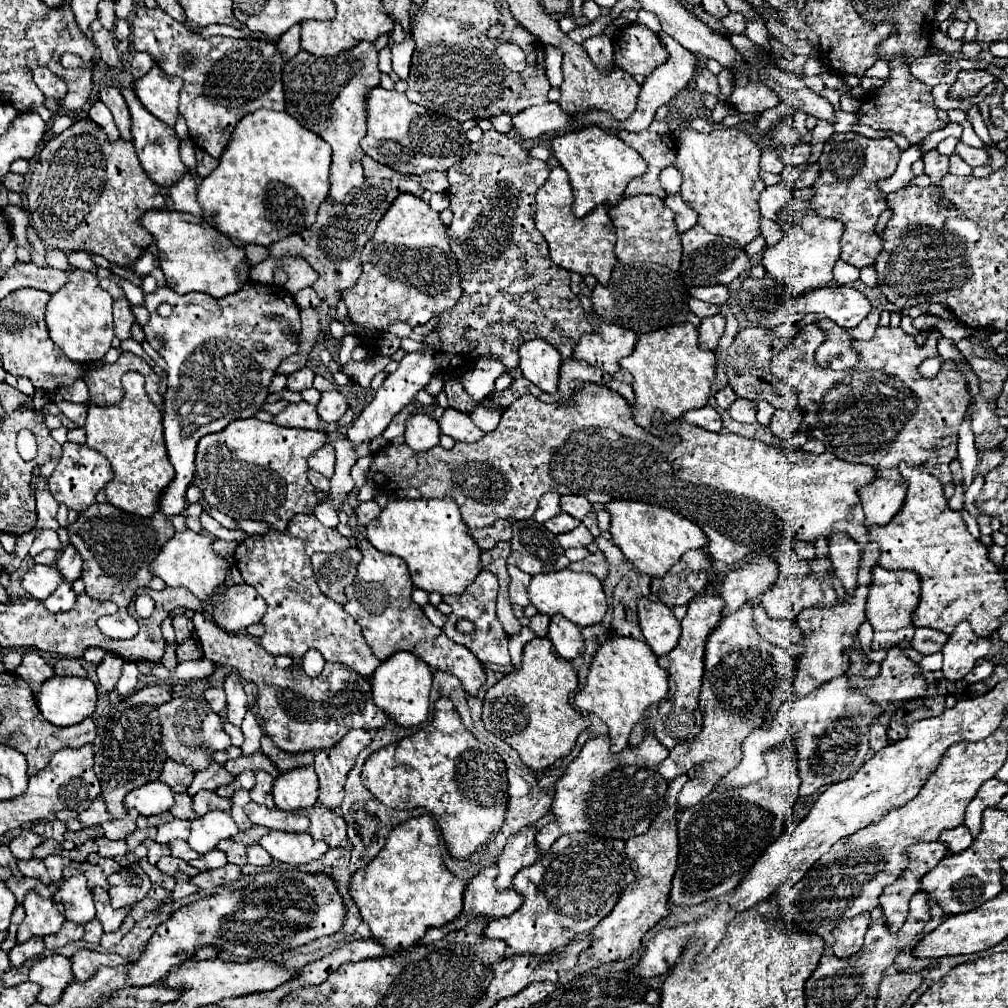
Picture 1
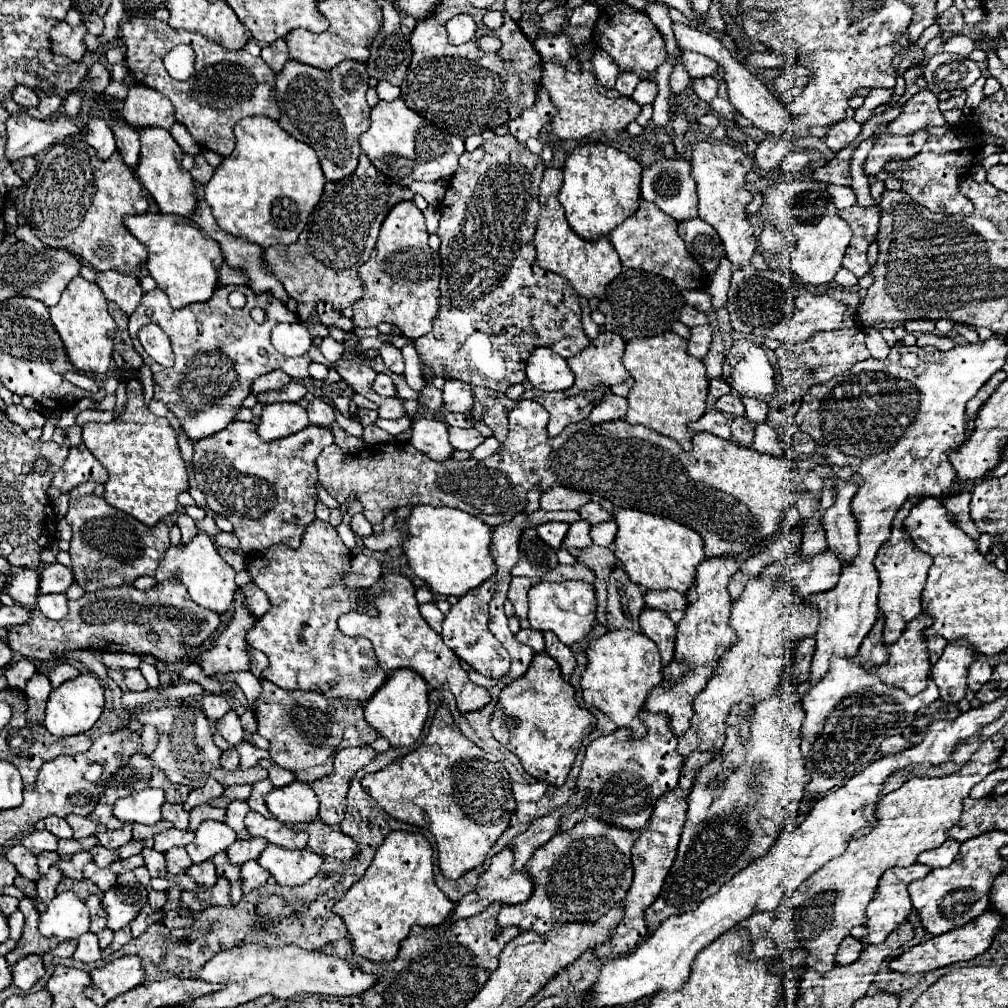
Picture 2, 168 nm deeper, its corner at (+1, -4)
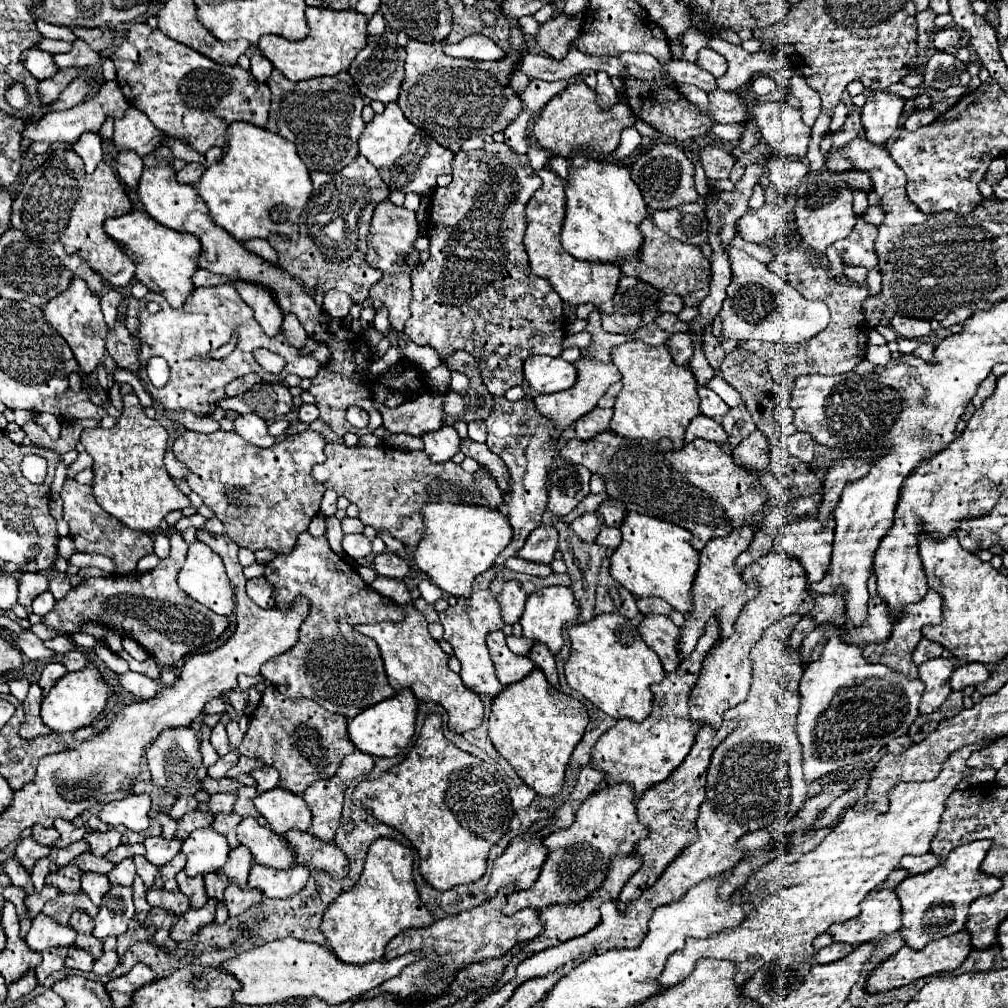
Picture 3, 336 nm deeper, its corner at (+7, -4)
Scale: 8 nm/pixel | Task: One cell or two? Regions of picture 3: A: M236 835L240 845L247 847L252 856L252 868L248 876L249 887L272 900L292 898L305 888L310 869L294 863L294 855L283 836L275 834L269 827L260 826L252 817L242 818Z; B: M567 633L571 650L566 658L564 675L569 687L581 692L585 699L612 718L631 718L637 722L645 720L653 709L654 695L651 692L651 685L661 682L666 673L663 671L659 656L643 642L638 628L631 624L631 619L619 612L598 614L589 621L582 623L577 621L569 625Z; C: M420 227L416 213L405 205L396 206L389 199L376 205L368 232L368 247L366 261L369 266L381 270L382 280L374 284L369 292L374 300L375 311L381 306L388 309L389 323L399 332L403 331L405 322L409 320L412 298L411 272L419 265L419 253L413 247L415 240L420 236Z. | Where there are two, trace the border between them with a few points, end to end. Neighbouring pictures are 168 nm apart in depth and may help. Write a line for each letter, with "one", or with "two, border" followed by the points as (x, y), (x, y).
A: two, border (252, 863), (269, 866), (275, 870), (288, 868), (294, 864)
B: one
C: one

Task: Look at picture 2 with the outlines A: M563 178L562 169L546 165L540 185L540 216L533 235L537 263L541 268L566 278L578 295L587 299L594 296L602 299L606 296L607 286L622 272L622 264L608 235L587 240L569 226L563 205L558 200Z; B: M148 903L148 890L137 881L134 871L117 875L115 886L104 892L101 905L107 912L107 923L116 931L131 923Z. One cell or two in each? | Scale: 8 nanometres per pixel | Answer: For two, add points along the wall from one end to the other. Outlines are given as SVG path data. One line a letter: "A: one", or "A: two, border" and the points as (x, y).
A: one
B: one

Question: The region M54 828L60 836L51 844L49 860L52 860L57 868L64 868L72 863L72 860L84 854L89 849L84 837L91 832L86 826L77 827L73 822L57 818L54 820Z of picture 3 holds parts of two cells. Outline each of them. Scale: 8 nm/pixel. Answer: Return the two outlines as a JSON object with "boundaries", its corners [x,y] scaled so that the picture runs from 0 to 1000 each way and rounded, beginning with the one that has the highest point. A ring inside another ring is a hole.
{"boundaries":[[[[57,812],[54,813],[54,821],[59,825],[60,829],[56,835],[51,837],[52,841],[66,841],[69,837],[83,832],[90,825],[90,822],[85,819],[76,820],[72,815]]],[[[83,832],[77,833],[72,837],[69,837],[68,840],[64,841],[52,841],[50,840],[51,845],[49,846],[49,853],[52,853],[57,861],[63,861],[67,859],[68,856],[71,856],[71,853],[83,847],[88,842],[86,834]]]]}

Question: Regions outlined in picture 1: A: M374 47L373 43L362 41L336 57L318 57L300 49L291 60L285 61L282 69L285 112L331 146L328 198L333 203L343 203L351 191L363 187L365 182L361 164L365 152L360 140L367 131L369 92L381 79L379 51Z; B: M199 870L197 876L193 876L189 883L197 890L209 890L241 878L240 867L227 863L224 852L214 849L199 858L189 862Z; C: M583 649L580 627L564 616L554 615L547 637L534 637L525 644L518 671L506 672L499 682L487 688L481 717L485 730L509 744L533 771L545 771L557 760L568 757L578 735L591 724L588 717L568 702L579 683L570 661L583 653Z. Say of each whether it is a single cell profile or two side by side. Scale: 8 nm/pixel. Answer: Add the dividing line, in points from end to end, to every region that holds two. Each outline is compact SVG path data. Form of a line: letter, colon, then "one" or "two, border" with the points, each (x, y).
A: one
B: two, border (227, 863), (222, 867), (199, 872)
C: two, border (547, 636), (552, 646), (569, 661)

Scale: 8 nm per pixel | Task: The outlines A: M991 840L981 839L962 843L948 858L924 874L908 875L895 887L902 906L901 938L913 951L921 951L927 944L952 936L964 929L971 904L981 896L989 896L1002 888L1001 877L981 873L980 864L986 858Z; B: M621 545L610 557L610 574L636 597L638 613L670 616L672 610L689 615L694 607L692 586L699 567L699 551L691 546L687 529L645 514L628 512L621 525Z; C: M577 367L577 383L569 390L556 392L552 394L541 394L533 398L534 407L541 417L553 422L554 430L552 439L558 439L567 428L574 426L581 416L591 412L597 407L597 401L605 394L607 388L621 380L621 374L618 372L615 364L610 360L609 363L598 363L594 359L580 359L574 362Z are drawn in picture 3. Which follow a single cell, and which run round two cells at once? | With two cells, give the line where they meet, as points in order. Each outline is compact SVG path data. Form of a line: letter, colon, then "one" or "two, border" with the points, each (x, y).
A: one
B: two, border (636, 599), (649, 596), (660, 597), (672, 609)
C: one

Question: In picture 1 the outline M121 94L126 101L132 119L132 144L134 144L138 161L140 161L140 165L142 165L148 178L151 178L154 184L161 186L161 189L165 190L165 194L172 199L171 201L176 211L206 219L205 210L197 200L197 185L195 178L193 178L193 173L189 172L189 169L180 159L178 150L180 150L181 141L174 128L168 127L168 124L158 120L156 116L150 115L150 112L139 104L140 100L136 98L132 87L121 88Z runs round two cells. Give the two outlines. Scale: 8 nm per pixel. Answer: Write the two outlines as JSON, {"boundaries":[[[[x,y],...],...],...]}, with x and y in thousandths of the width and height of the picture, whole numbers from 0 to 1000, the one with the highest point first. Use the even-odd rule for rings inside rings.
{"boundaries":[[[[131,86],[120,87],[120,93],[129,110],[131,143],[133,143],[135,154],[137,154],[137,160],[139,160],[139,164],[141,164],[147,177],[150,177],[153,183],[160,185],[160,188],[166,188],[179,176],[183,175],[183,172],[188,172],[188,168],[179,158],[179,151],[177,149],[179,149],[180,140],[172,126],[167,126],[167,123],[157,119],[155,115],[149,114],[149,111],[138,103],[139,99],[135,97]]],[[[183,172],[168,188],[164,188],[175,209],[204,217],[203,208],[195,198],[195,184],[191,172]]]]}

